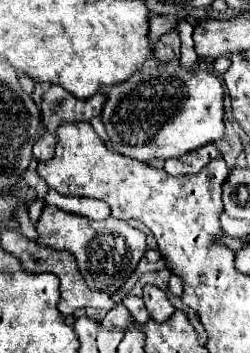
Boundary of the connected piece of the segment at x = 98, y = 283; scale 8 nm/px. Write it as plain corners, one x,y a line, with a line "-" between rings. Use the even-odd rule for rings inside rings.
45,205
35,229
39,233
39,245
69,251
77,259
79,273
83,275
87,287
91,291
101,291
107,295
115,295
123,287
123,283
129,279
129,275
135,271
137,263
147,251
145,233
129,227
125,221
119,221
115,217
105,221
105,231
97,231
91,219

